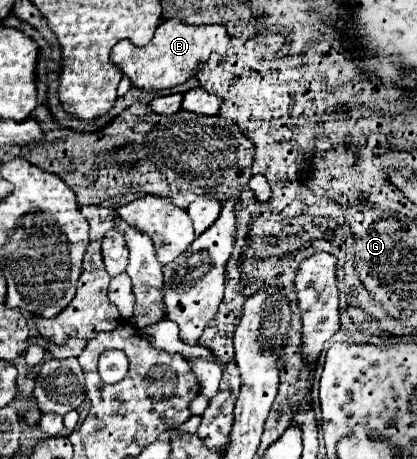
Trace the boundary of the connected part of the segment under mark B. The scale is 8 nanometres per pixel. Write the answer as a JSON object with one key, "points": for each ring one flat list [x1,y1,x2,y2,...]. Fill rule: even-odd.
{"points":[[165,20,155,30,153,40,147,46,133,46,129,40,121,40,111,50,111,62,131,80,135,88,141,88,143,92,159,92,165,88,179,86,193,78,201,66,209,60,213,52,225,54,225,48,229,44,229,36,225,26,189,26,181,20]]}

